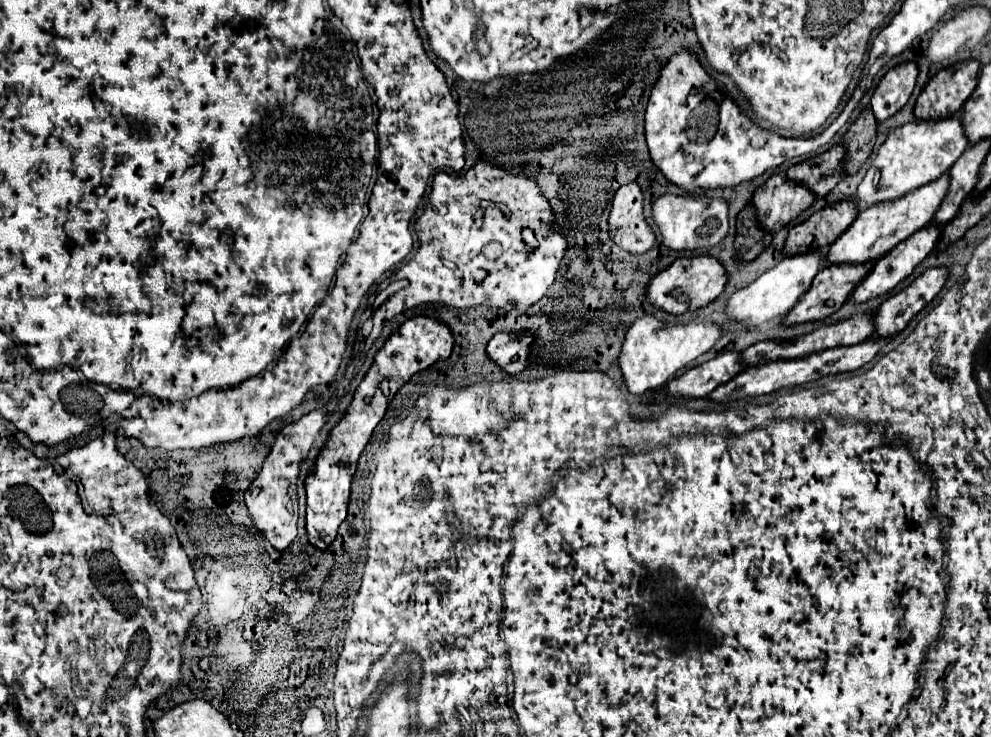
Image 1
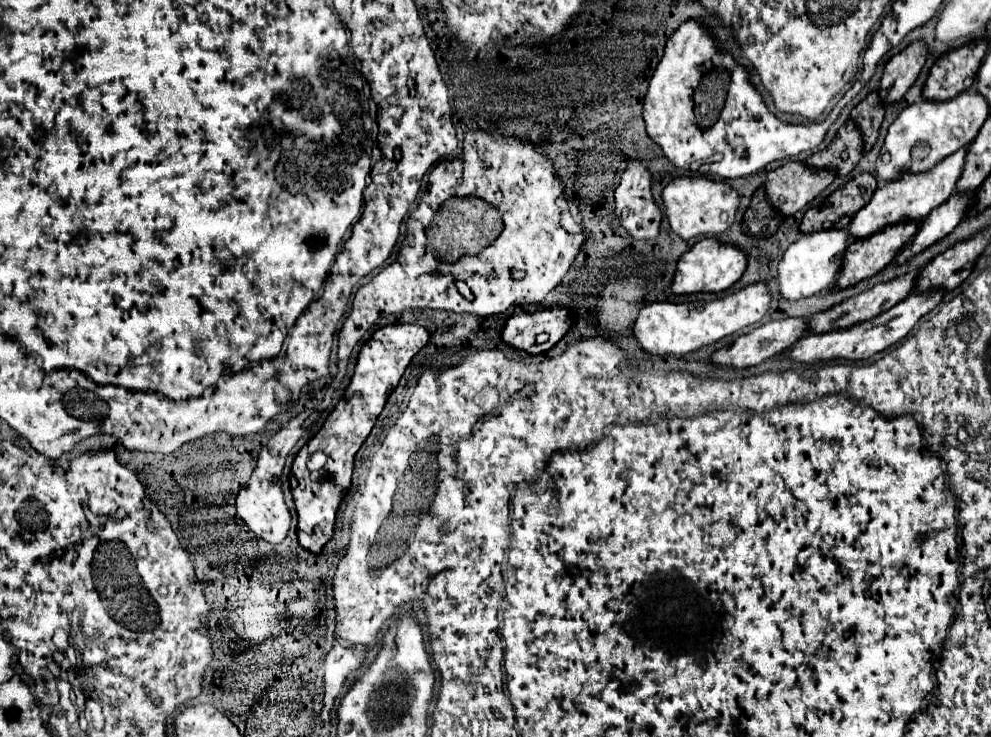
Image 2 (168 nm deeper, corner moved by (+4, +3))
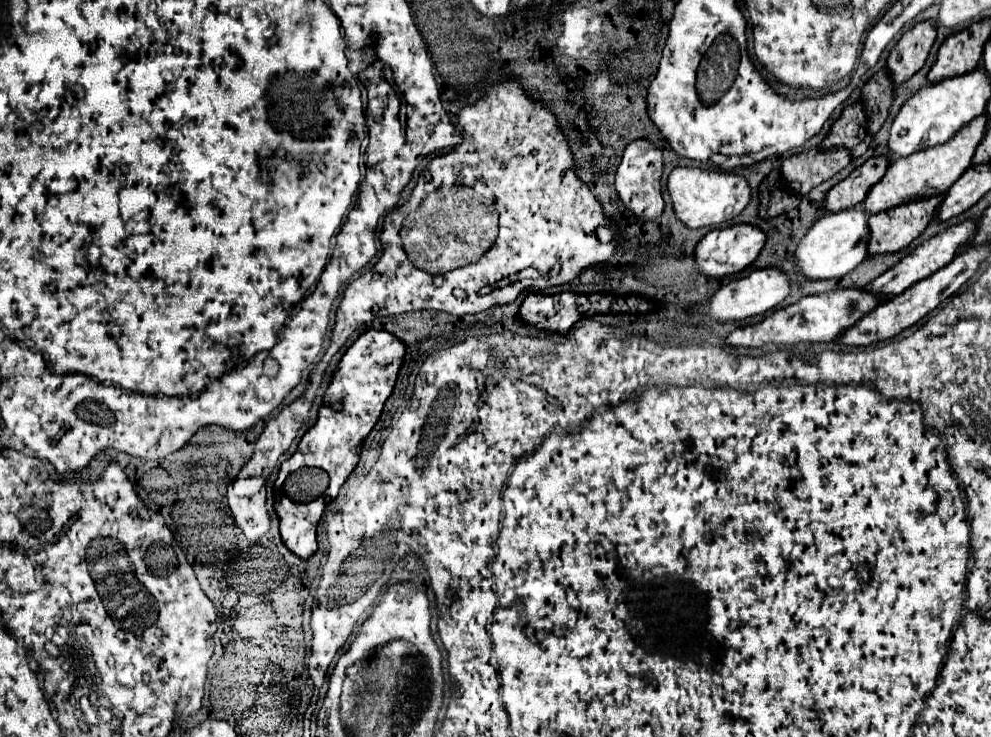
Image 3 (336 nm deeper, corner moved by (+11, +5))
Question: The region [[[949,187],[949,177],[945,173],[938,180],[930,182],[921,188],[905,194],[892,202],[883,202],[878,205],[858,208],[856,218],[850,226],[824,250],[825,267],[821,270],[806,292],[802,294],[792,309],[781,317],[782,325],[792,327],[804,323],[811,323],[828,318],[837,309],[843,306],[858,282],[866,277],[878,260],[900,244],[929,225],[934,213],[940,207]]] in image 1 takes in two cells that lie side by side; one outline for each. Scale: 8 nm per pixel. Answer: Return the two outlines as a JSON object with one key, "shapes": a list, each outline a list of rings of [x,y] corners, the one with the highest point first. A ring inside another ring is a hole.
{"shapes":[[[[945,173],[938,180],[917,188],[892,202],[858,208],[854,222],[848,226],[840,238],[824,250],[825,263],[829,266],[843,265],[843,263],[863,265],[882,258],[884,254],[893,250],[894,246],[929,225],[942,199],[945,198],[948,187],[949,177]]],[[[875,261],[863,265],[843,263],[843,265],[829,266],[826,264],[821,272],[816,274],[816,277],[813,278],[809,290],[802,294],[798,302],[796,302],[794,307],[790,309],[784,317],[781,317],[780,321],[782,325],[792,327],[804,323],[820,321],[824,318],[828,318],[828,316],[834,312],[837,312],[837,309],[840,309],[840,307],[846,303],[846,299],[848,299],[854,287],[858,285],[858,282],[863,280],[866,274],[870,272],[874,263]]]]}

